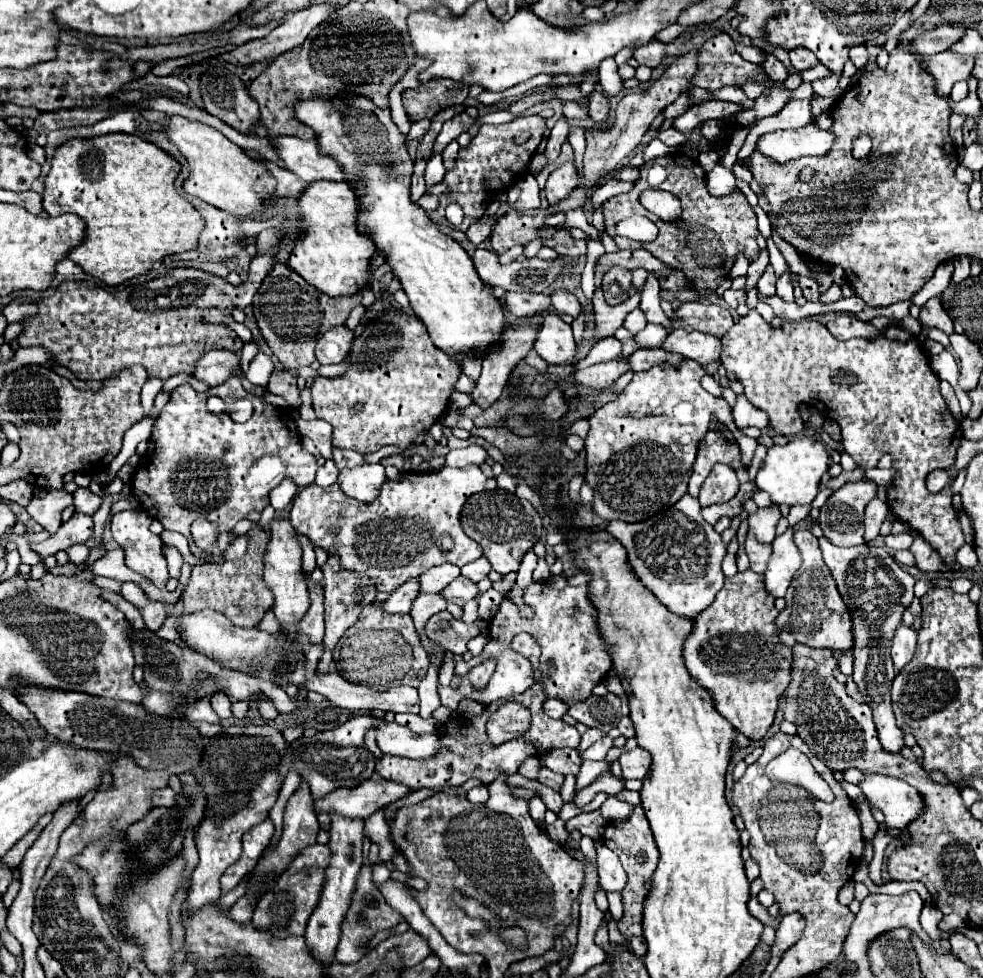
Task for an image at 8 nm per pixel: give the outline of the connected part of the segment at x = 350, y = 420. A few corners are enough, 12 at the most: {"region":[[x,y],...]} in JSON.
{"region":[[405,311],[363,323],[317,377],[333,445],[407,449],[461,375]]}

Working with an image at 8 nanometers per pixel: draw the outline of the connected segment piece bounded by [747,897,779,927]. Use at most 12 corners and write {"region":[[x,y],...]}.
{"region":[[756,897],[749,899],[749,912],[764,925],[779,926],[779,921],[770,916],[767,908]]}

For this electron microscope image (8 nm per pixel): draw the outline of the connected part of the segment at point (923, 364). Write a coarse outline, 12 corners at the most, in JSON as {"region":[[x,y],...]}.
{"region":[[751,309],[719,363],[779,435],[797,403],[859,467],[891,453],[889,507],[955,567],[961,427],[901,325],[835,339]]}

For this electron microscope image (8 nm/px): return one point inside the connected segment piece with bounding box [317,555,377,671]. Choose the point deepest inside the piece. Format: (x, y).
(344, 594)

